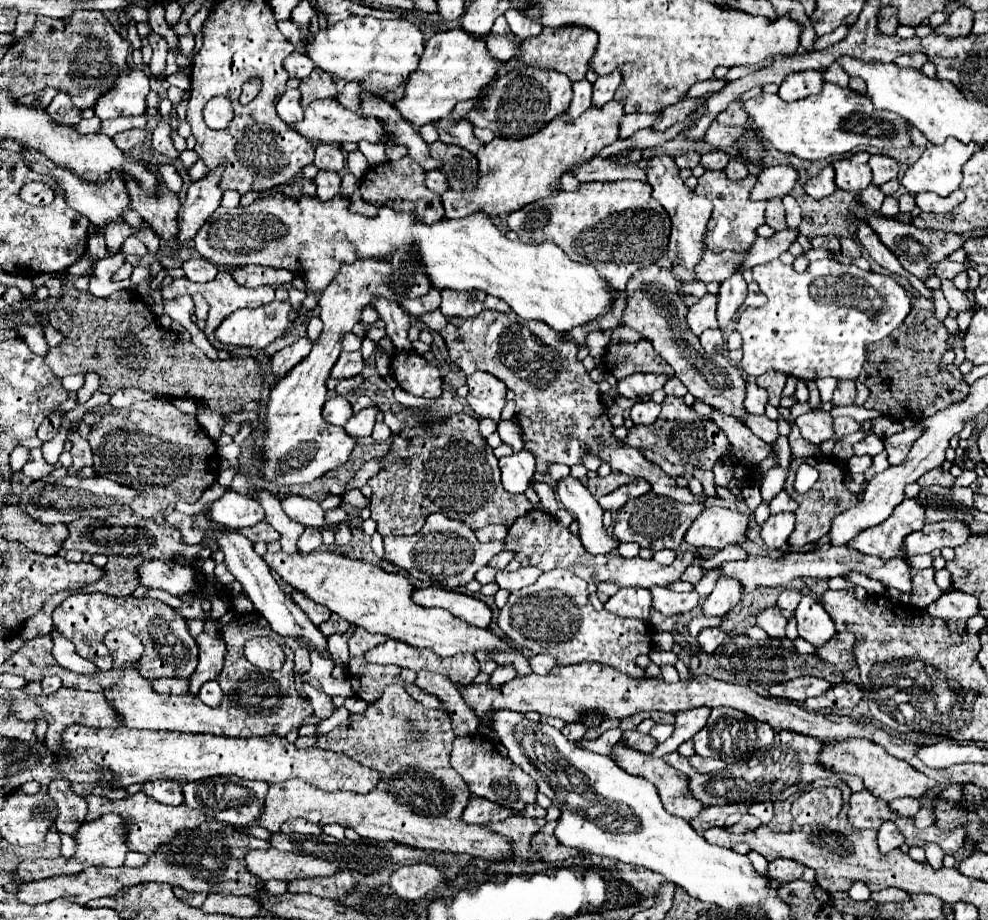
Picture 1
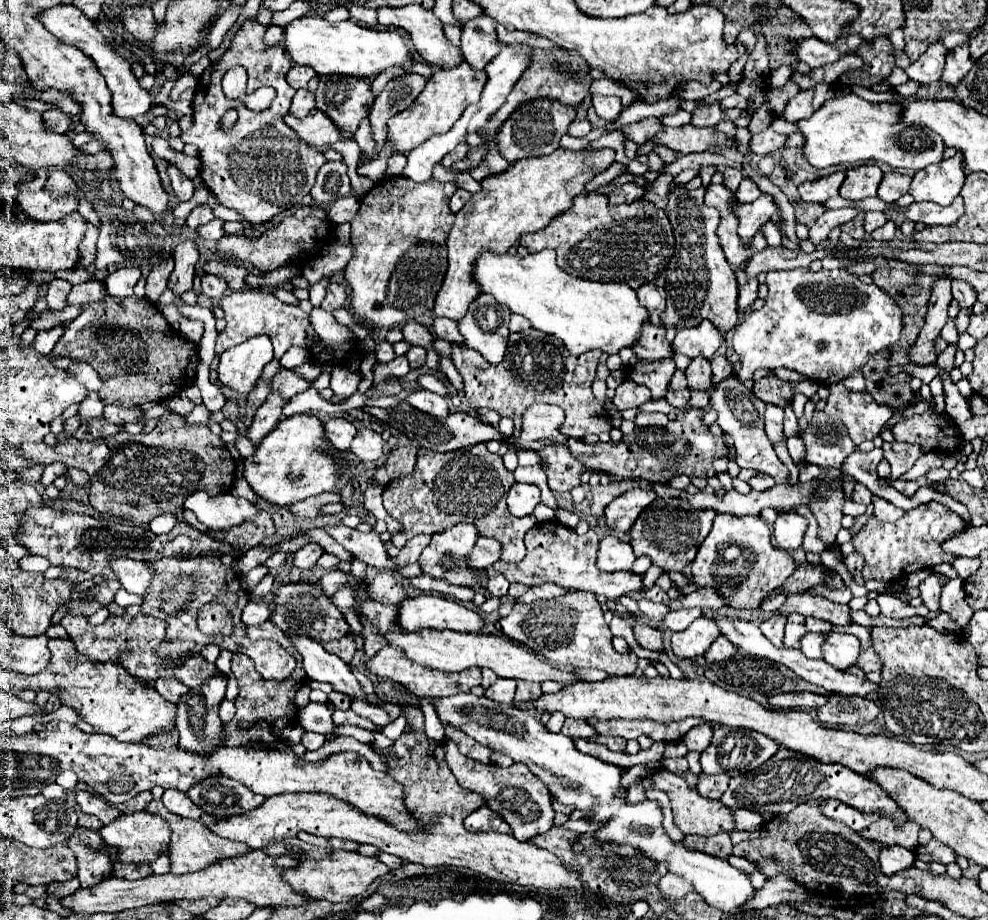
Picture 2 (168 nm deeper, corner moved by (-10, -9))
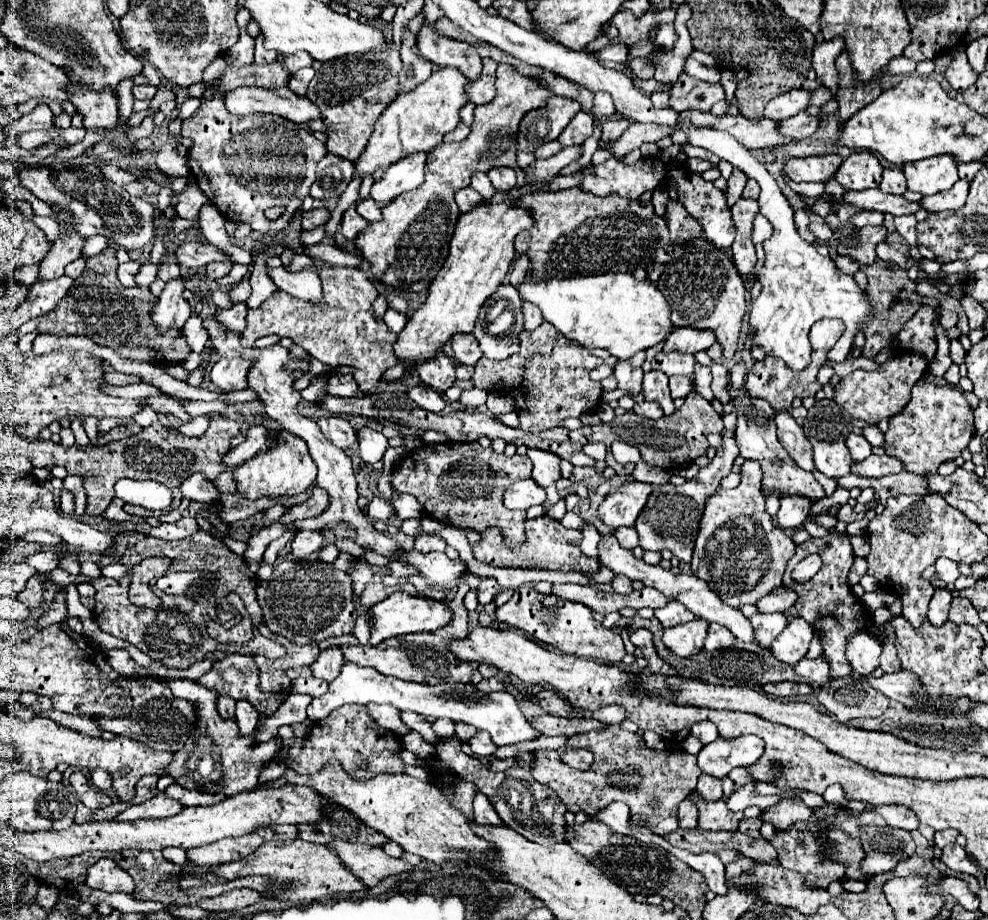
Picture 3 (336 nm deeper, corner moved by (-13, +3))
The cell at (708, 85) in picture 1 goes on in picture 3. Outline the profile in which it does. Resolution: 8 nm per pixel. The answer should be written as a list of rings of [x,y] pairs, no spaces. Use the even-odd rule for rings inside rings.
[[[551,140],[551,142],[543,144],[543,146],[539,146],[539,150],[535,150],[535,156],[537,156],[537,158],[549,158],[549,156],[557,154],[561,148],[563,148],[563,146],[561,146],[559,140]]]

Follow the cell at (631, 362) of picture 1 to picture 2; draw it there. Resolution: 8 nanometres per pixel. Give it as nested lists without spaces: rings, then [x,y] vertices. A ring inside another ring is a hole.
[[[640,362],[638,366],[630,368],[630,378],[638,384],[644,384],[650,388],[652,398],[664,398],[668,392],[668,384],[672,380],[672,374],[676,372],[674,362]]]

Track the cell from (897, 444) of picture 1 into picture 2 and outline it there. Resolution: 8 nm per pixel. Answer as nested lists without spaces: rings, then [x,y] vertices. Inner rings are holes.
[[[884,442],[882,450],[884,450],[884,458],[892,466],[892,472],[898,472],[898,474],[908,472],[912,464],[922,456],[920,446],[908,444],[908,442],[894,442],[894,444]]]

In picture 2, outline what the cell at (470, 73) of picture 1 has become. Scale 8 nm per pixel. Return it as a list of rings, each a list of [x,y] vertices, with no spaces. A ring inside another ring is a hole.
[[[464,62],[464,66],[450,70],[450,72],[434,72],[430,76],[430,82],[426,84],[426,88],[412,102],[412,106],[408,106],[404,112],[400,112],[388,120],[388,136],[386,138],[390,142],[392,152],[408,154],[410,150],[420,146],[428,138],[432,138],[436,134],[446,134],[454,126],[454,122],[460,118],[460,114],[472,102],[476,102],[480,98],[484,82],[486,82],[486,74],[472,70],[468,66],[468,62]]]

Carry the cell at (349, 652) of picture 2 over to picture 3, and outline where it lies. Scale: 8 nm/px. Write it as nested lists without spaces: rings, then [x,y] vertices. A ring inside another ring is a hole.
[[[329,646],[329,648],[321,650],[321,654],[315,660],[315,664],[311,666],[311,670],[313,670],[315,678],[323,678],[323,680],[331,682],[337,676],[341,662],[343,662],[341,646]]]

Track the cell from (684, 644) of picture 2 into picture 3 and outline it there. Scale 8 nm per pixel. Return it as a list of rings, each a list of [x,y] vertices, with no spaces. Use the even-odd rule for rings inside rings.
[[[695,618],[691,622],[685,622],[683,626],[671,626],[663,630],[663,642],[667,648],[671,648],[677,656],[695,656],[703,650],[703,642],[707,636],[707,622],[701,618]]]

